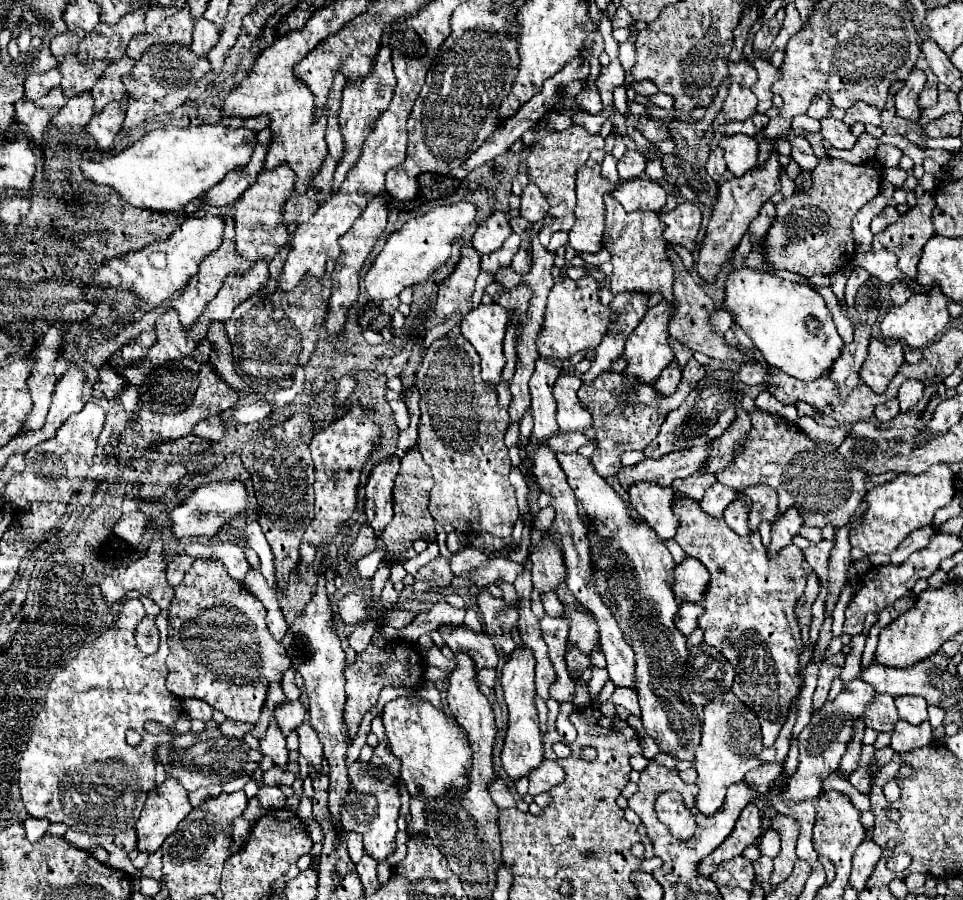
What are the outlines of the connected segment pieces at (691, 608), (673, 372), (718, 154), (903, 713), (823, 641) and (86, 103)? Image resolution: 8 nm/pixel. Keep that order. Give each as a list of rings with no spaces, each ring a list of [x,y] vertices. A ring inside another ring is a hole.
[[[682,602],[680,612],[678,612],[676,618],[674,618],[676,628],[678,628],[684,636],[688,636],[694,628],[698,628],[698,618],[700,618],[702,612],[704,612],[702,606],[692,604],[692,602]]]
[[[672,360],[660,374],[660,378],[656,380],[656,390],[662,394],[662,396],[670,396],[678,384],[682,380],[682,372],[680,372],[680,366],[678,366],[678,360]]]
[[[716,146],[716,148],[710,152],[708,164],[706,164],[706,172],[708,172],[708,176],[710,176],[714,182],[722,182],[722,176],[726,174],[726,164],[724,164],[722,154],[724,154],[724,152]]]
[[[900,696],[900,698],[896,698],[896,710],[898,710],[900,718],[910,724],[928,722],[928,704],[924,698]]]
[[[826,618],[826,620],[824,620],[824,624],[822,624],[822,632],[820,632],[820,644],[818,644],[818,650],[816,650],[816,656],[818,656],[820,660],[824,660],[822,652],[824,652],[826,644],[828,644],[828,640],[830,640],[830,626],[832,626],[832,622],[830,622],[830,620],[832,620],[832,618]]]
[[[82,92],[80,96],[74,96],[66,102],[64,108],[54,116],[54,122],[58,128],[62,126],[74,126],[74,128],[84,128],[90,118],[94,116],[92,108],[92,92]]]

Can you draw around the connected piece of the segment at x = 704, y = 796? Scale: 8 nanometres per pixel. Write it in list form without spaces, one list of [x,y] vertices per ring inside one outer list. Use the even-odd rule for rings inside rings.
[[[732,690],[718,694],[708,706],[704,706],[704,722],[702,722],[702,742],[696,750],[696,770],[698,770],[698,788],[700,794],[696,798],[696,808],[710,816],[720,810],[724,804],[724,794],[728,786],[738,784],[744,776],[760,766],[756,758],[762,752],[762,736],[756,714],[742,704]]]

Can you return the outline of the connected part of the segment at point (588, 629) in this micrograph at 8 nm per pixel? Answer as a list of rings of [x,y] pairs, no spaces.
[[[564,604],[564,618],[568,618],[572,622],[570,624],[570,632],[568,632],[564,658],[568,654],[568,644],[576,646],[580,652],[584,652],[588,656],[592,652],[596,652],[596,650],[602,650],[598,624],[596,624],[594,616],[590,616],[590,612],[586,608],[576,608],[576,606]]]

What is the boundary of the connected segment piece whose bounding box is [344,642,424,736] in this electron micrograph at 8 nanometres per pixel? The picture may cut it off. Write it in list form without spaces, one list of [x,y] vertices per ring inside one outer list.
[[[394,642],[388,644],[386,648],[378,648],[374,644],[368,644],[368,648],[356,656],[356,662],[346,668],[346,708],[344,708],[344,722],[350,730],[352,736],[356,736],[358,726],[364,718],[364,712],[368,712],[376,702],[378,694],[384,686],[406,686],[406,688],[416,688],[422,682],[424,674],[424,660],[416,652],[416,646],[404,644],[404,642]]]

